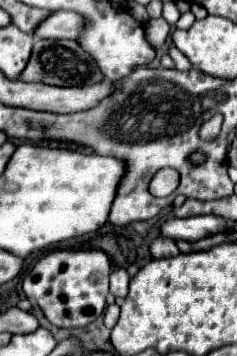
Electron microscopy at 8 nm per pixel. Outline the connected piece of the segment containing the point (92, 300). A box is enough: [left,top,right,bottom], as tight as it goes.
[23,250,111,328]

